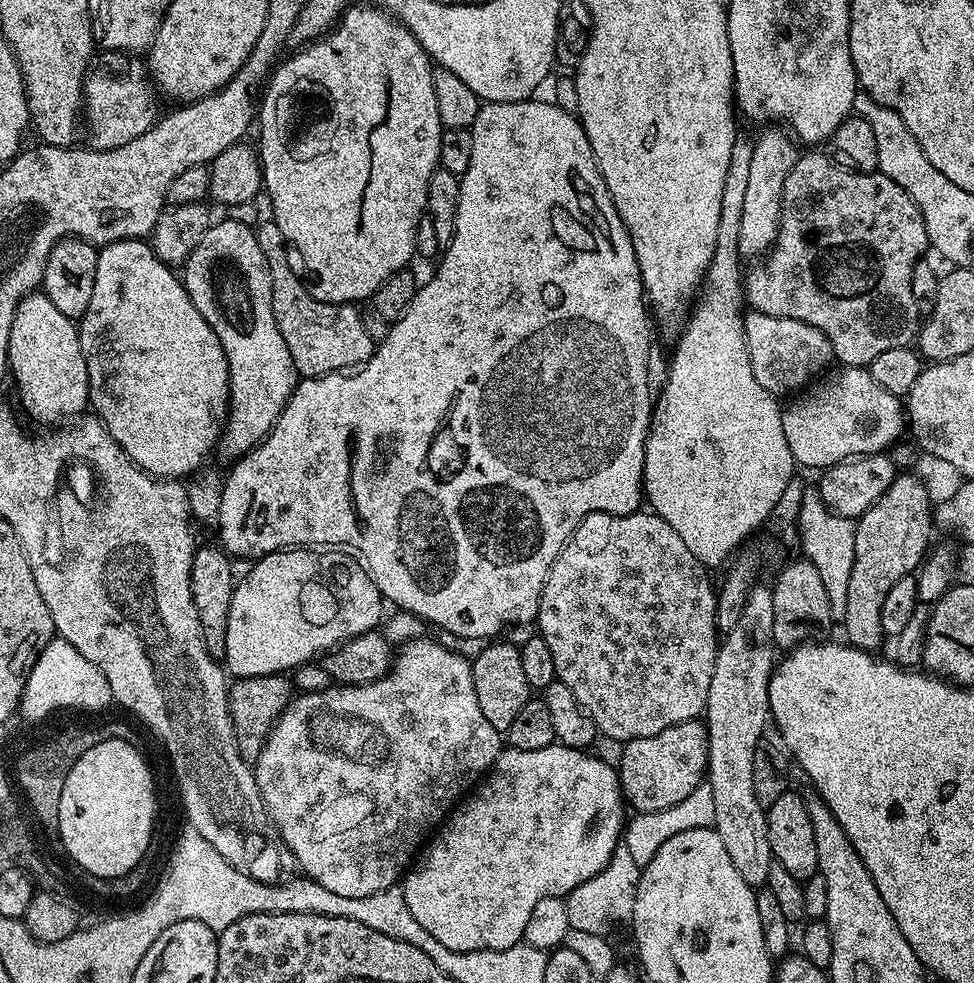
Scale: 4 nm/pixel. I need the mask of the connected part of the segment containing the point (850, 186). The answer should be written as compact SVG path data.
M820 150L809 152L812 152L809 156L801 155L797 159L794 170L790 170L790 174L786 177L782 190L780 229L776 235L776 243L772 245L770 251L760 262L764 264L750 269L749 272L747 269L742 280L742 296L751 311L782 318L794 318L798 322L806 322L810 326L822 330L822 334L826 334L826 338L830 342L833 357L837 361L841 360L841 365L849 368L864 368L871 364L874 358L878 358L878 354L883 354L886 350L894 350L894 346L909 347L917 339L922 312L916 306L914 290L910 290L910 278L914 274L914 266L923 257L920 255L926 250L929 251L930 248L926 234L926 222L922 222L922 214L916 203L910 198L910 194L906 194L906 190L902 190L902 186L898 186L898 182L886 178L879 170L857 172L850 168L843 168L831 155L823 156Z

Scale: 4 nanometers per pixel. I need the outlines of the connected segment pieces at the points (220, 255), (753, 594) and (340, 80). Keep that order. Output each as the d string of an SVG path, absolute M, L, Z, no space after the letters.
M240 220L213 223L212 229L202 238L202 242L198 242L198 246L194 246L194 250L184 261L182 271L184 288L198 313L209 323L214 334L218 334L218 342L222 342L222 350L226 354L228 418L224 422L224 431L220 434L218 452L221 452L228 462L232 462L246 455L251 448L255 448L275 426L276 419L280 417L286 402L292 397L292 391L296 389L298 373L294 358L290 358L290 350L286 350L282 330L278 330L278 322L274 318L266 254L262 254L262 246L258 246L258 238L251 227L248 229Z
M753 583L748 589L748 597L744 603L742 614L734 626L734 630L723 633L716 649L714 662L714 678L710 678L710 694L706 709L706 727L708 730L708 782L714 796L714 827L718 838L722 838L722 846L726 846L726 854L730 854L730 862L734 862L734 870L742 874L747 884L753 886L767 885L770 866L774 863L768 837L768 814L754 795L754 746L758 746L765 735L764 723L770 720L768 710L768 680L774 671L772 652L776 648L774 642L774 598L772 589L766 583Z
M375 6L369 8L349 7L344 15L336 22L336 27L328 33L327 36L321 36L319 40L309 43L307 46L301 47L299 50L291 53L289 60L281 59L275 70L266 82L266 87L262 92L262 99L258 104L258 128L260 124L260 148L258 147L258 155L260 158L260 168L264 172L263 191L268 192L268 200L272 203L271 219L278 226L278 230L282 230L285 241L290 245L291 251L300 255L300 260L304 263L304 268L308 272L312 272L312 281L307 281L306 287L308 293L316 300L322 302L330 302L331 304L350 304L353 302L371 301L372 295L378 290L378 286L382 286L382 282L386 282L386 278L390 278L395 272L403 272L409 267L408 263L414 260L416 256L416 231L418 230L418 222L426 215L428 206L428 187L430 186L430 178L438 170L440 163L440 133L442 125L438 118L438 102L434 98L434 82L432 81L433 61L424 53L423 46L418 42L418 38L414 38L414 34L408 31L395 16L385 14L381 9Z

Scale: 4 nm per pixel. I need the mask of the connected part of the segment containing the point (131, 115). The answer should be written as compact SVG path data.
M100 50L88 63L88 75L84 78L82 116L85 121L88 119L87 143L95 151L114 150L118 146L126 146L126 142L134 142L134 138L142 138L142 134L146 134L146 130L150 130L158 119L157 93L146 75L145 65L136 60L139 59Z

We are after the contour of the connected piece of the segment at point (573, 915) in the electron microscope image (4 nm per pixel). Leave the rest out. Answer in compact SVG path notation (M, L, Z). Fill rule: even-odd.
M622 844L617 845L606 867L594 878L580 883L564 898L567 902L566 916L570 921L570 930L603 936L610 932L612 924L629 921L637 902L642 872L643 869L633 861L629 851Z

